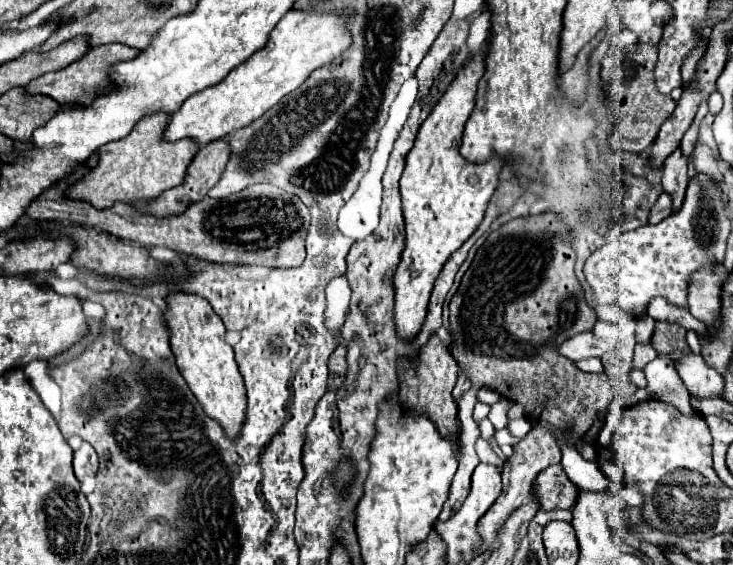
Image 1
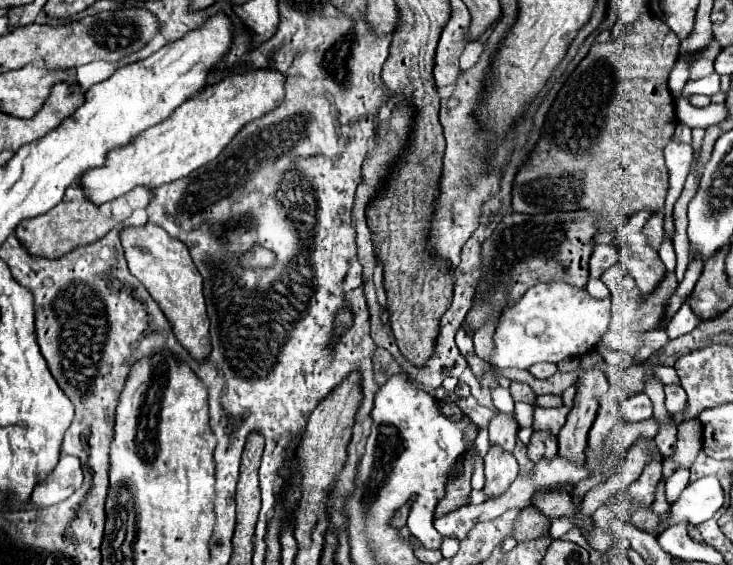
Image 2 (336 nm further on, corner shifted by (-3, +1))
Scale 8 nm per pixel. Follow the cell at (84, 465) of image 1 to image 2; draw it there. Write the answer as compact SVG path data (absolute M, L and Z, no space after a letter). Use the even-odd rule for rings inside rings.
M64 454L58 466L54 468L54 472L48 476L48 480L34 488L32 504L36 506L58 504L68 496L72 496L82 486L82 480L84 480L84 472L80 458Z

